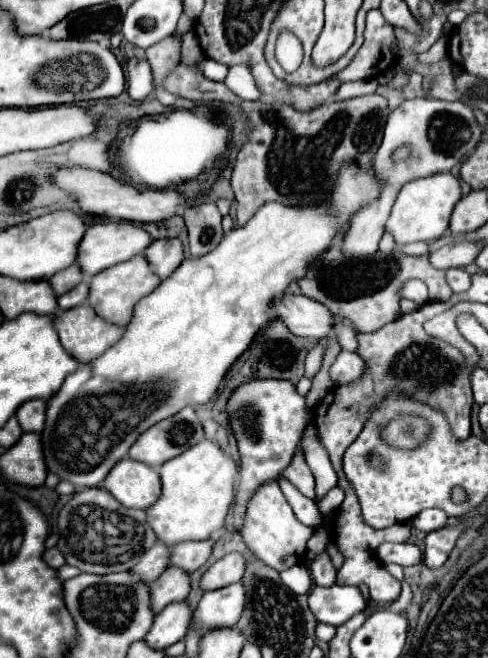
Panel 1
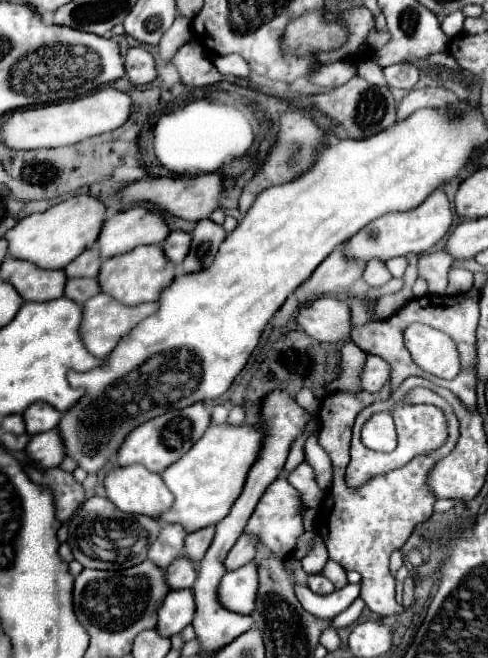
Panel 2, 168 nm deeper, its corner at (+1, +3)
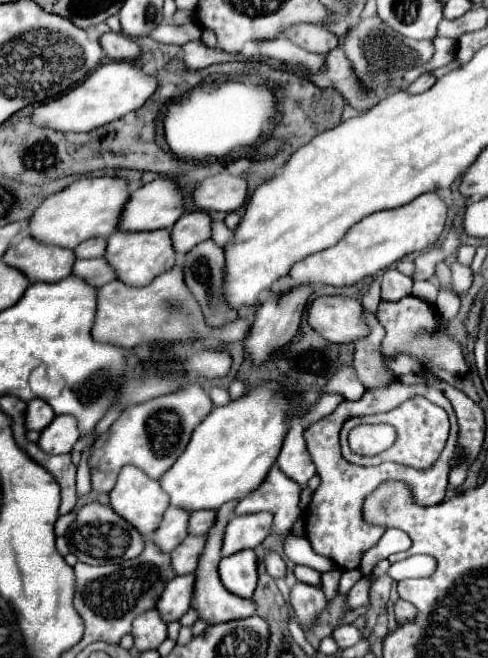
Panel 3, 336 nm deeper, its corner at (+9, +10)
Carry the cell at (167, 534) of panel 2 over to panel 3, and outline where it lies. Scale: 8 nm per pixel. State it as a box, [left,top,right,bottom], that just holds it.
[153,506,189,552]

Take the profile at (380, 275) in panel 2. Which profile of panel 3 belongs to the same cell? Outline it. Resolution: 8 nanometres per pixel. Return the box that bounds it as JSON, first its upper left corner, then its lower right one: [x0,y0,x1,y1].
[362,278,381,316]

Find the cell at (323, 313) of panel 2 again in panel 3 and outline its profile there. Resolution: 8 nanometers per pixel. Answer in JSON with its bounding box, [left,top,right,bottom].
[309,296,369,344]

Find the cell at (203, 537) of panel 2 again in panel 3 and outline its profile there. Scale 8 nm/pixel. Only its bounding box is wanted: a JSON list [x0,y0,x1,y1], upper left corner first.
[189,510,217,534]

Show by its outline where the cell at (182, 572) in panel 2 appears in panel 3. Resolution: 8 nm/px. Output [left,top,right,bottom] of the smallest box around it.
[171,534,207,574]

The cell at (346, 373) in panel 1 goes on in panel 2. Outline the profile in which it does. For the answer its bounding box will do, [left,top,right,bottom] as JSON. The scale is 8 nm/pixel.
[359,355,389,391]

